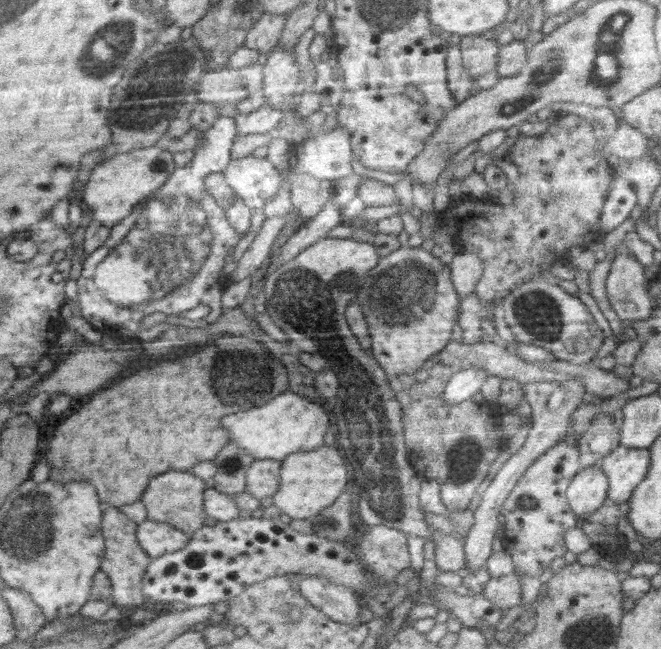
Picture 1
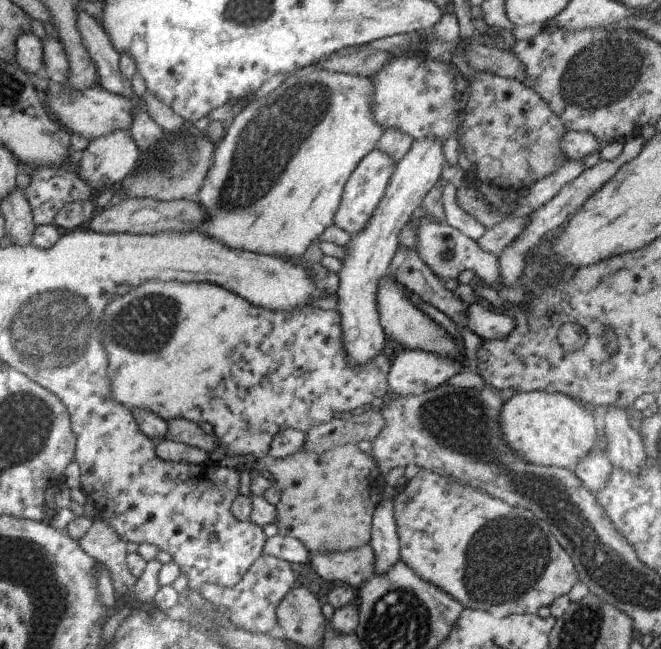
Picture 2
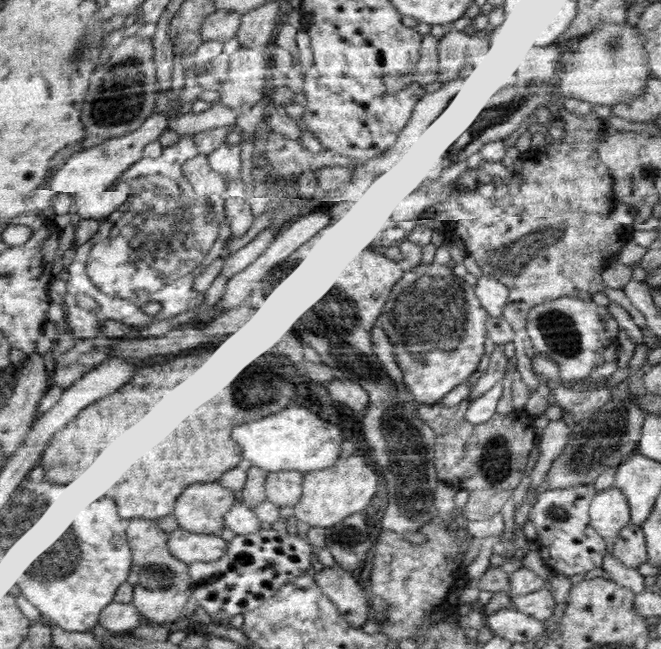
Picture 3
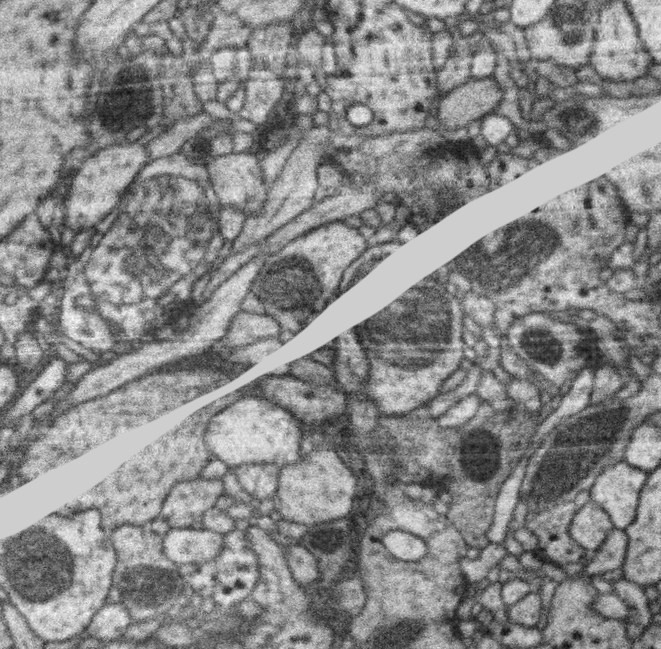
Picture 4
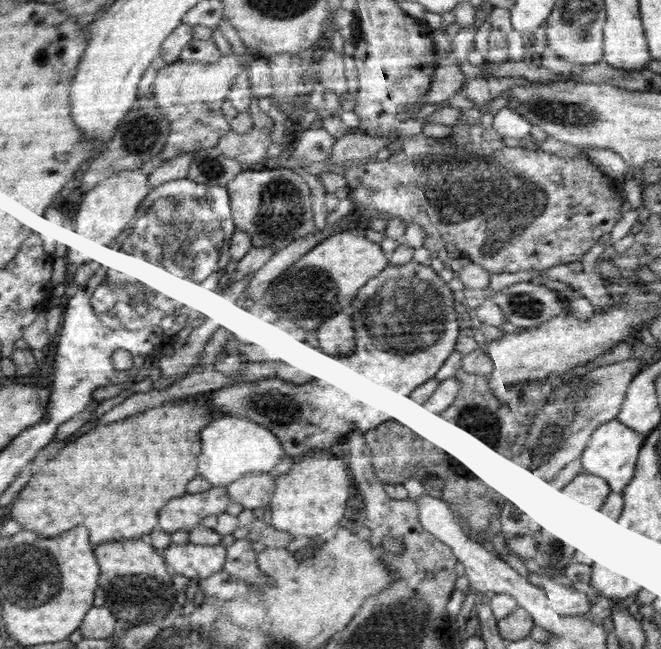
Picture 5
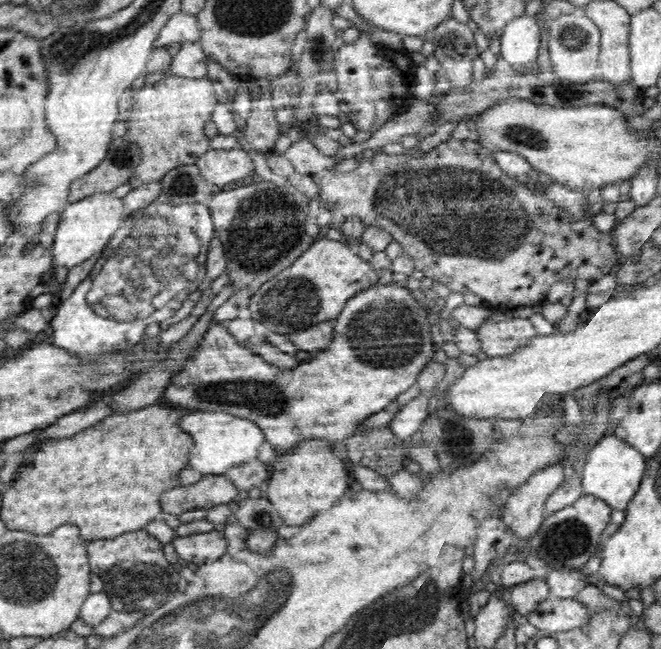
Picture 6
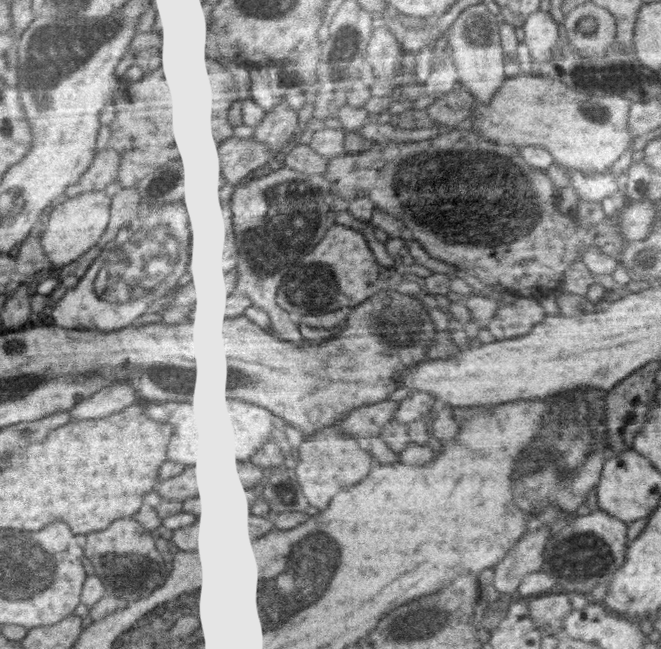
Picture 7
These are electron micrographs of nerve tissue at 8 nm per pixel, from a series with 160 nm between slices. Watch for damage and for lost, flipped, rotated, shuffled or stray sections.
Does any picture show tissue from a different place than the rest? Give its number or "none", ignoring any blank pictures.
2

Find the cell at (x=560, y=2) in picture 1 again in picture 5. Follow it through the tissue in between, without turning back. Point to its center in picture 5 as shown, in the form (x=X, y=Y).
(x=535, y=3)

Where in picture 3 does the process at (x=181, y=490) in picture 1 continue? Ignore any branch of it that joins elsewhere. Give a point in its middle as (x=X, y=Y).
(x=202, y=509)

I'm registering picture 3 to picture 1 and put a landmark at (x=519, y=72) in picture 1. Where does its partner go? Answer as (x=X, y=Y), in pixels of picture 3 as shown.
(x=519, y=82)

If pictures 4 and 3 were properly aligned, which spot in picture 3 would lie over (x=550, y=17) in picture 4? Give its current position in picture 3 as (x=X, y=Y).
(x=561, y=43)

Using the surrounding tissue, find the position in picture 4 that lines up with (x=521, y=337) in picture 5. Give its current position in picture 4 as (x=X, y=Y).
(x=528, y=379)

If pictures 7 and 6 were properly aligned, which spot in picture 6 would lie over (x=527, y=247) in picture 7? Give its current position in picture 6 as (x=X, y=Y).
(x=511, y=260)

